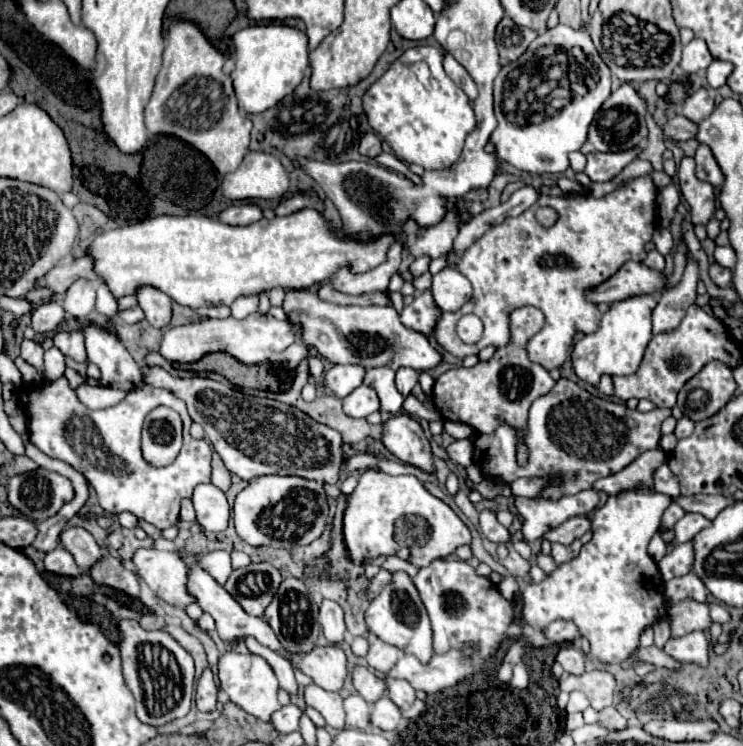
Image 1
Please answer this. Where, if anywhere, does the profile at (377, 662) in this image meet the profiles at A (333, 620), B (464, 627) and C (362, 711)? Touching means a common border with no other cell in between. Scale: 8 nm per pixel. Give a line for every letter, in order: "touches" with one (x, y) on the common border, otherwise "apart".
A: apart
B: apart
C: apart

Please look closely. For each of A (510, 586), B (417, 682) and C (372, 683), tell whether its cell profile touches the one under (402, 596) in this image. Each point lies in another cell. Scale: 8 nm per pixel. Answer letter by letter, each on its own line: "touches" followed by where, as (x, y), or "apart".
A: apart
B: touches (418, 658)
C: apart

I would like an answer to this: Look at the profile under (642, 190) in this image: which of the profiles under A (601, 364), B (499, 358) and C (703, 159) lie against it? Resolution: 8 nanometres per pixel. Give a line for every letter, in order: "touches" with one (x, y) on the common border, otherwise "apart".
A: touches (596, 330)
B: touches (530, 338)
C: apart

